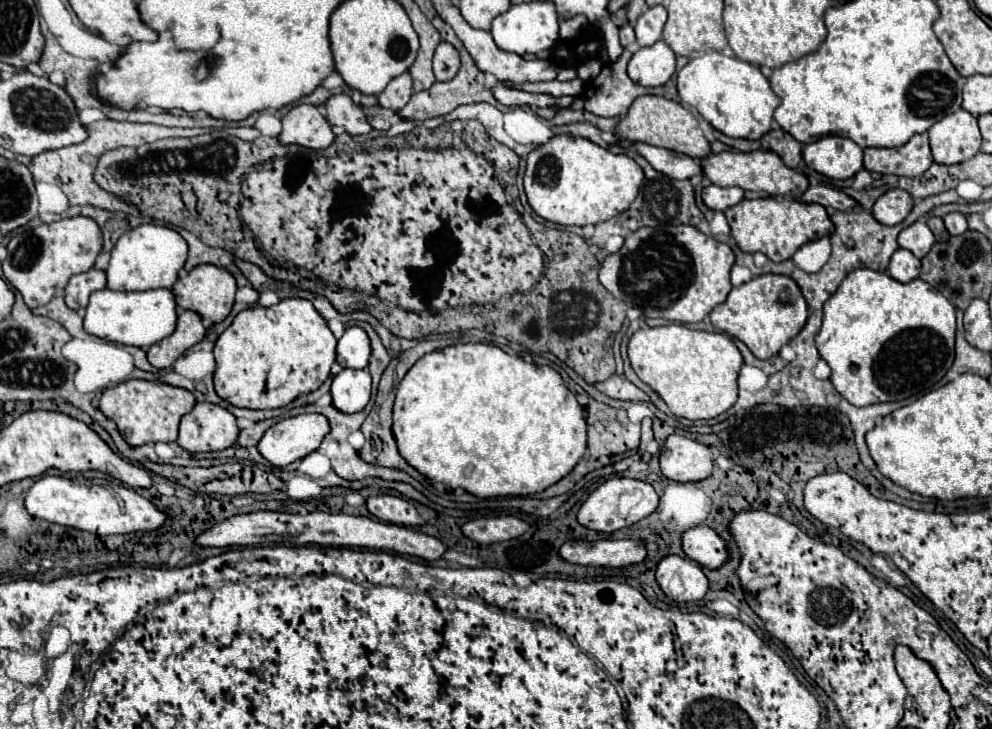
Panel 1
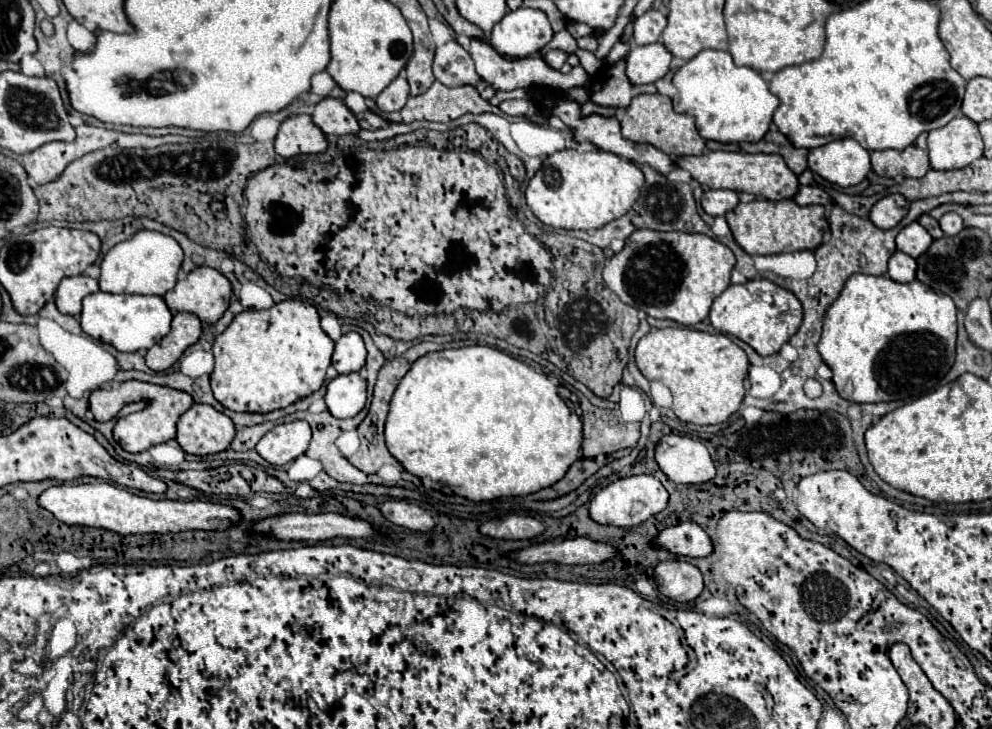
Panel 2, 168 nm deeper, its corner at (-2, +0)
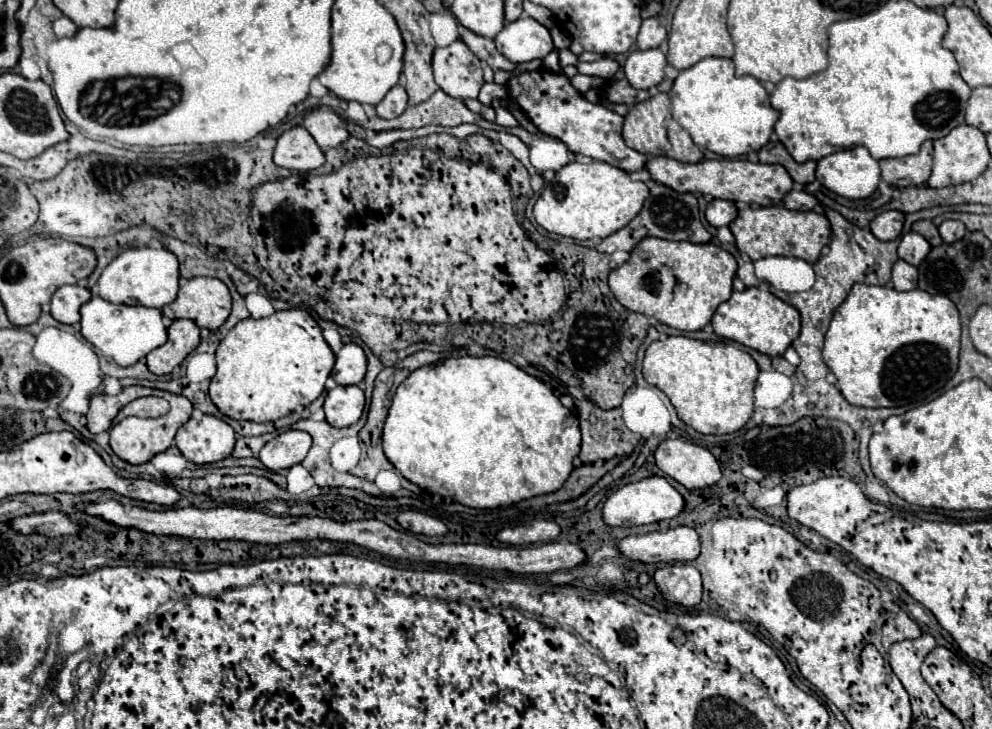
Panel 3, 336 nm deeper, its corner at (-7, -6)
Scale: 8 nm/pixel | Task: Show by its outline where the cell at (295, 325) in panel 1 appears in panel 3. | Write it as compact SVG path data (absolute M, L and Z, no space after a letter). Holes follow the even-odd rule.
M286 309L276 311L264 319L244 319L240 321L218 345L216 349L218 371L210 383L212 403L230 419L246 419L254 423L276 421L290 415L298 407L310 405L324 391L324 383L334 367L334 353L322 337L322 329L308 311Z

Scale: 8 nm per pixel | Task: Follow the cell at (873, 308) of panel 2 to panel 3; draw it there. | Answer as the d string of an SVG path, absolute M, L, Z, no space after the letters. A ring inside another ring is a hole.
M856 283L852 287L850 295L846 297L846 301L836 309L836 313L832 317L832 323L830 323L828 331L826 331L822 359L828 365L828 369L836 375L838 389L842 391L842 395L846 397L846 401L850 405L858 405L858 407L918 407L918 405L924 405L924 403L932 401L934 397L938 397L940 395L940 389L956 373L956 369L958 369L961 333L962 325L958 309L944 295L930 295L930 293L922 291L922 289L896 291L892 287L876 287L876 285L860 285L860 283Z

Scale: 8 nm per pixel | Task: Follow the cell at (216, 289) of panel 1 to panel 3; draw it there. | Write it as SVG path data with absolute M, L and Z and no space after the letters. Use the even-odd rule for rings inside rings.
M194 277L180 287L176 301L162 307L162 315L170 321L192 319L198 327L216 331L228 319L230 309L230 291L220 279Z

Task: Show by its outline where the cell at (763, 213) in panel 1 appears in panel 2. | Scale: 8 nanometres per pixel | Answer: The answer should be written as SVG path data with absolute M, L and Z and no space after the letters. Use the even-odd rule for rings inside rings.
M755 199L751 203L739 203L725 215L735 241L749 255L777 255L801 249L817 249L823 243L823 235L829 231L825 209L821 205L801 207L793 199L767 201Z

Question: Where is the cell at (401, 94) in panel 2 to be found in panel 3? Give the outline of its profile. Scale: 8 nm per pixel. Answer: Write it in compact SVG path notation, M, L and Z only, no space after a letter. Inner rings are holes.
M400 85L392 87L386 97L376 105L376 113L382 117L382 119L394 119L398 117L404 109L408 107L408 95L404 93L404 89Z

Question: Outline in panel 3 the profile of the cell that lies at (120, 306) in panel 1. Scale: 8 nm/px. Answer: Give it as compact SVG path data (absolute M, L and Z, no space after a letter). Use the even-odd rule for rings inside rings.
M92 297L88 303L80 307L80 333L82 337L94 345L106 359L112 359L120 367L130 367L142 357L146 357L152 349L166 343L166 325L162 321L160 309L150 307L130 307L130 305L114 305L104 301L102 297Z

